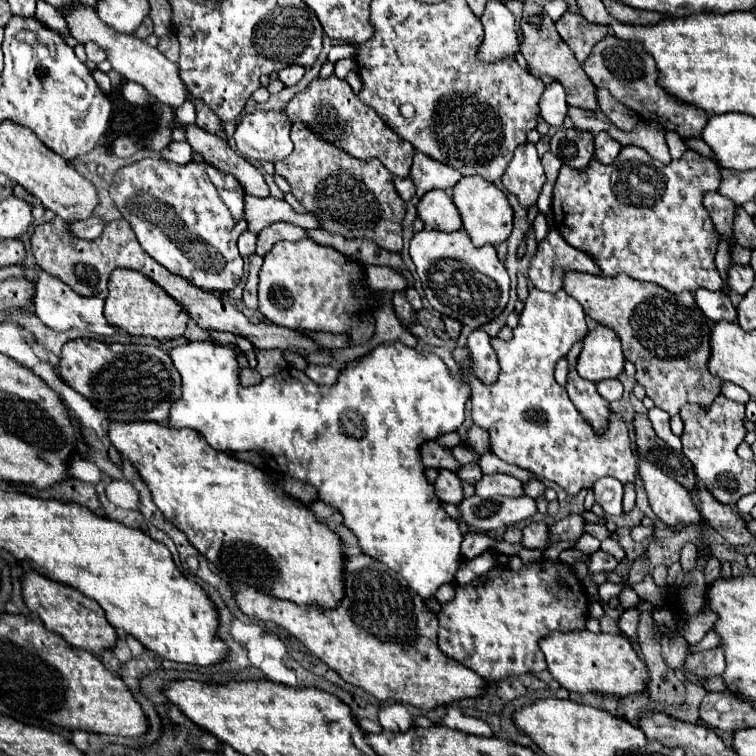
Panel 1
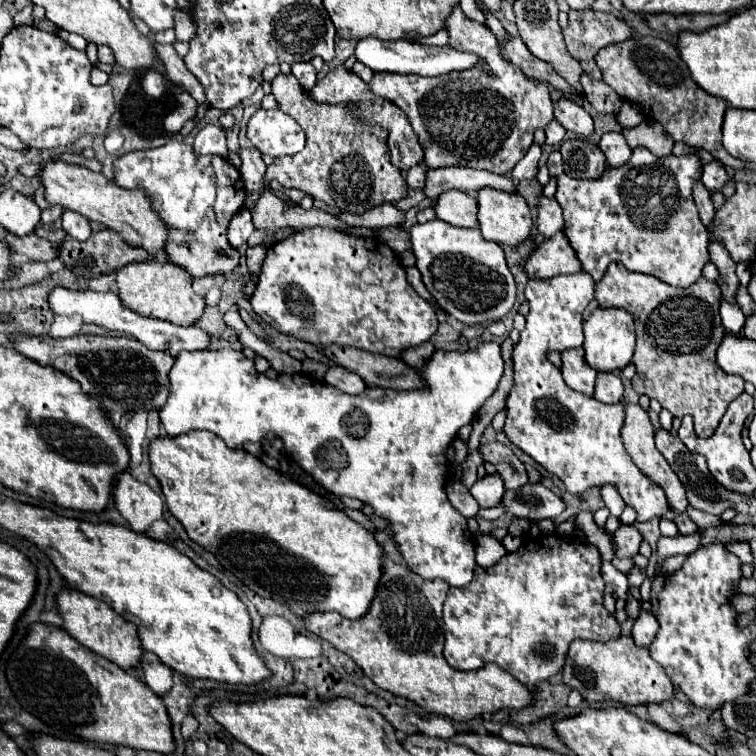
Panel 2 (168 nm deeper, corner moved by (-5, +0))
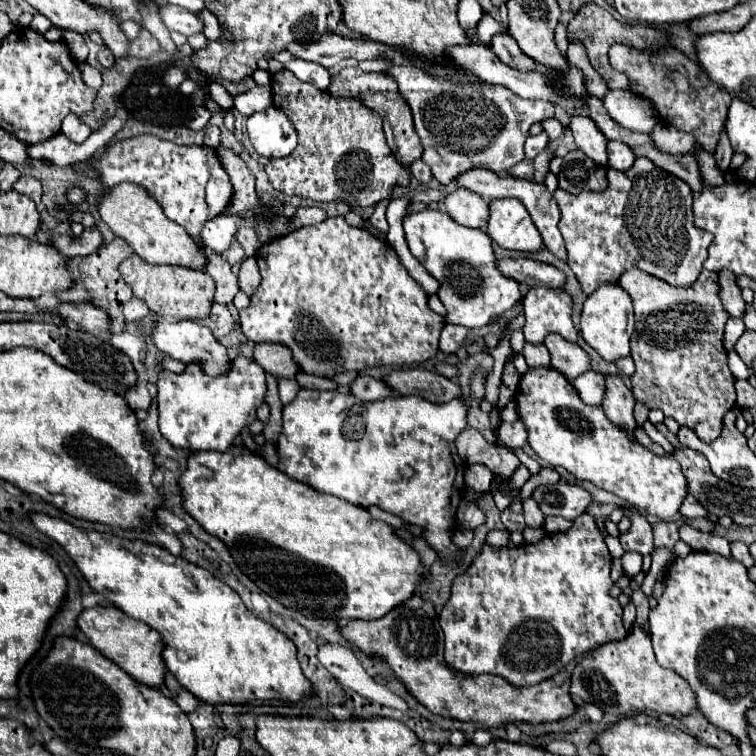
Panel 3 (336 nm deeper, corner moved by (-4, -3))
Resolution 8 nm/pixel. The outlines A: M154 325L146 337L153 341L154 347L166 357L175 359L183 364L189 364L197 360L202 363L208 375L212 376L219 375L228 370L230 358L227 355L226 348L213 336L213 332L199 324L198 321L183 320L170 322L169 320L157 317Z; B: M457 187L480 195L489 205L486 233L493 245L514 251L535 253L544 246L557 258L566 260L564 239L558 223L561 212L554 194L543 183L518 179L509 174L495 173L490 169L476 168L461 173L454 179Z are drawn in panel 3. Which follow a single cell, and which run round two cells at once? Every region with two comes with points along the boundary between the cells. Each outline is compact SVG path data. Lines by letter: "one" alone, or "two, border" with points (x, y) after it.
A: one
B: two, border (488, 202), (492, 198), (497, 197), (516, 198), (526, 209), (544, 245)

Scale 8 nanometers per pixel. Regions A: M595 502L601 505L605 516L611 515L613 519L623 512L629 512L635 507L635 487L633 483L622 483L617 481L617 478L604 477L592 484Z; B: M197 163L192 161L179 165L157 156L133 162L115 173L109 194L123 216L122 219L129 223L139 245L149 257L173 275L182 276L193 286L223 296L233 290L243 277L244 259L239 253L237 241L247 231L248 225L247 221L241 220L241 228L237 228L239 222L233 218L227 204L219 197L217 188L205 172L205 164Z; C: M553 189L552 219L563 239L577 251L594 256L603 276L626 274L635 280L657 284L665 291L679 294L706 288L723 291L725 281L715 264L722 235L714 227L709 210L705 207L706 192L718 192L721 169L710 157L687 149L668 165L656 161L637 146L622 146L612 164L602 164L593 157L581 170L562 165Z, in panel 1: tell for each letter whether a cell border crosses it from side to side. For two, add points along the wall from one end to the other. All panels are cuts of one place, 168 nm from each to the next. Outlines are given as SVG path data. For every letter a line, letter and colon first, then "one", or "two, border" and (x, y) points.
A: two, border (623, 483), (621, 501), (623, 511)
B: one
C: one

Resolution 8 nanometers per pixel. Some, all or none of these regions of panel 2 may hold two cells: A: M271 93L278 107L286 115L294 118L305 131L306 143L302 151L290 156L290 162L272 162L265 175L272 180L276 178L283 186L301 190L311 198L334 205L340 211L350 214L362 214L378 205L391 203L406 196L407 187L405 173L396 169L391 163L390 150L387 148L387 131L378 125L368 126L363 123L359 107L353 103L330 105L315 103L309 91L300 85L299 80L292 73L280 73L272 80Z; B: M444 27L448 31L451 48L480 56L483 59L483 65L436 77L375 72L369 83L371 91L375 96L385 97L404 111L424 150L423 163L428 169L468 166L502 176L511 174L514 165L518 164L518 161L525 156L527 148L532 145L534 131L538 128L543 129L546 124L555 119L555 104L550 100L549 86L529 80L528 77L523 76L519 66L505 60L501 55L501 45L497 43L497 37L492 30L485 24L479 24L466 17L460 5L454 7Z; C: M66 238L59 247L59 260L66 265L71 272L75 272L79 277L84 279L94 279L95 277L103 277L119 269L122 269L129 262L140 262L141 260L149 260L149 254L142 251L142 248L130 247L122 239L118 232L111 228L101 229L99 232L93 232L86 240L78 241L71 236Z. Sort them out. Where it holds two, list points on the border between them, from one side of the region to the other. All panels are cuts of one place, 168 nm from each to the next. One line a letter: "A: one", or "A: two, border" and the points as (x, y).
A: one
B: one
C: one

